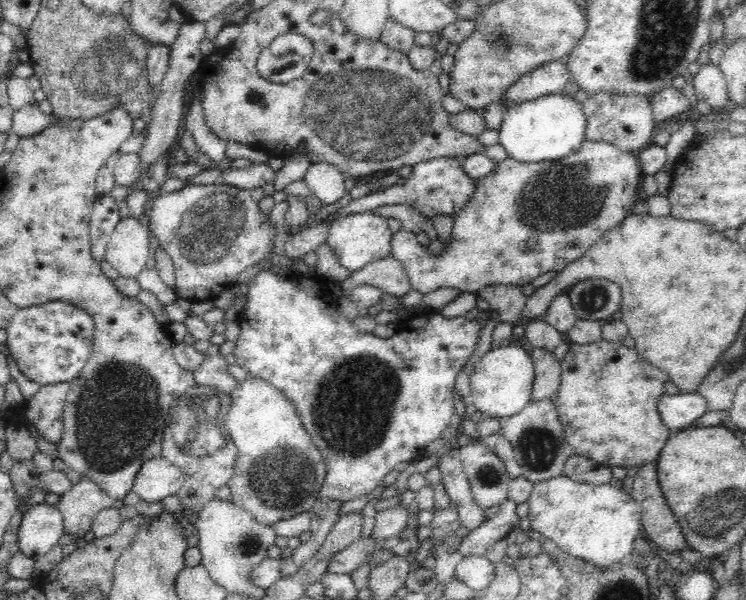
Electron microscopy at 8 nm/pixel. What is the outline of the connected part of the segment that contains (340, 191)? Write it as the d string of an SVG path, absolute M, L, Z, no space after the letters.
M326 162L311 163L303 180L323 205L334 203L347 193L344 175Z

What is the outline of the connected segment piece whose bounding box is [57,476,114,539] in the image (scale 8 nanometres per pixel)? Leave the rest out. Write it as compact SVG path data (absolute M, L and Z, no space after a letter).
M82 478L70 490L60 495L57 506L64 517L66 534L72 534L77 539L83 538L86 532L91 532L91 524L100 509L111 507L114 500L111 496L89 478Z

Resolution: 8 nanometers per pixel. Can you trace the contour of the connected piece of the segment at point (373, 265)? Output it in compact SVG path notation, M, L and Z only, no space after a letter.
M391 254L369 262L337 285L342 286L343 292L347 294L354 286L362 284L376 286L382 292L394 297L402 297L411 291L410 280L404 265Z

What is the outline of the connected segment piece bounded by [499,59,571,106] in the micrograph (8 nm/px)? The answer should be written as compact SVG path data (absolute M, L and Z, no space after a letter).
M560 59L546 61L510 85L499 102L510 106L513 102L530 100L548 93L562 93L569 80L571 77L567 64L563 64Z

